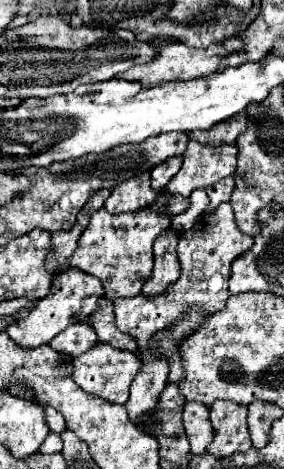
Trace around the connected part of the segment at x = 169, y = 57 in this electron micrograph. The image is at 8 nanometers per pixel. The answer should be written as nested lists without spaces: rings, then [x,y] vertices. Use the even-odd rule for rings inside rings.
[[[239,35],[235,37],[227,37],[219,43],[211,43],[207,49],[195,49],[195,47],[187,47],[185,43],[173,43],[173,45],[167,45],[153,61],[145,63],[145,65],[135,65],[131,67],[129,71],[117,75],[121,79],[137,79],[141,81],[145,87],[153,87],[153,85],[159,85],[161,81],[171,81],[171,79],[195,79],[195,77],[207,77],[211,73],[217,71],[219,63],[229,57],[231,53],[243,49],[243,39]]]

